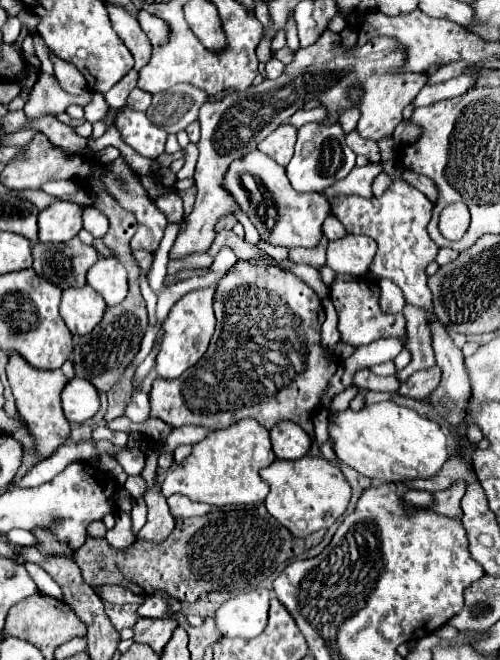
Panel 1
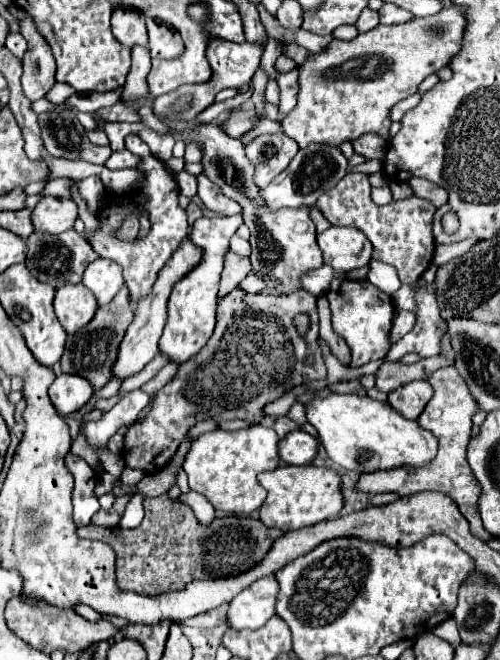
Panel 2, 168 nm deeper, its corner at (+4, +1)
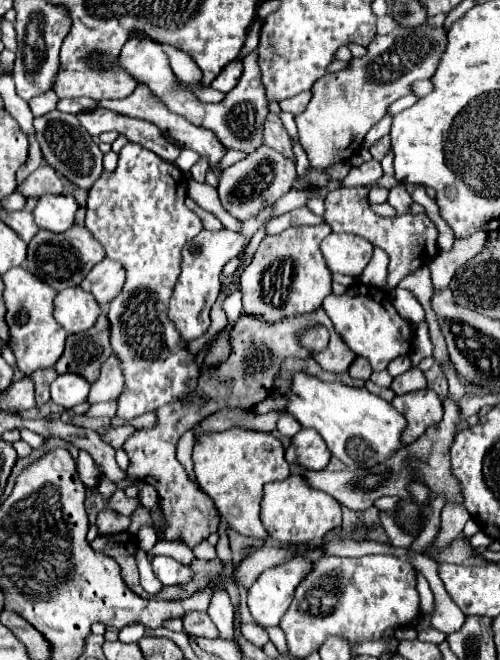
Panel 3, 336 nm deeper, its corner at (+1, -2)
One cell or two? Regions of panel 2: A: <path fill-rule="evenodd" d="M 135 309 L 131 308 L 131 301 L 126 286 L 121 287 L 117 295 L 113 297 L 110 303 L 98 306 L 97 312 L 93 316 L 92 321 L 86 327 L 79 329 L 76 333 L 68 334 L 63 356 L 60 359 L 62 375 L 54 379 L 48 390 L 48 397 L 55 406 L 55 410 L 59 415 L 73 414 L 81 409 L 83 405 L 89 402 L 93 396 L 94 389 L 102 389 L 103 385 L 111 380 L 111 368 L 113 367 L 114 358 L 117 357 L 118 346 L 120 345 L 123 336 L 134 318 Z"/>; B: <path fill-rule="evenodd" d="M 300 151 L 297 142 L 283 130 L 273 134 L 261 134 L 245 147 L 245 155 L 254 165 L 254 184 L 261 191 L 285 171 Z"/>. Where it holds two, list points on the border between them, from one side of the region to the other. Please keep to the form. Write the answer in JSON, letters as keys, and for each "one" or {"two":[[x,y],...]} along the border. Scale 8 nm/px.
{"A":{"two":[[63,374],[73,373],[80,375],[94,388]]},"B":"one"}

